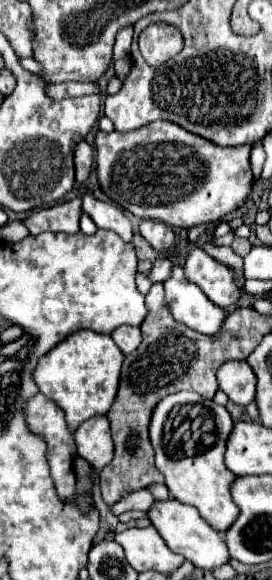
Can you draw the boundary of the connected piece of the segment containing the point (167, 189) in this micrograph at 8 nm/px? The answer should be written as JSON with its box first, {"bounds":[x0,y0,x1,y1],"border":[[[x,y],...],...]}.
{"bounds":[94,121,252,229],"border":[[[152,121],[128,133],[98,131],[94,137],[94,145],[96,145],[96,175],[102,191],[116,205],[120,205],[122,209],[130,211],[140,219],[156,219],[176,229],[190,229],[226,217],[228,213],[242,207],[250,195],[252,147],[248,143],[240,147],[220,147],[196,133],[184,131],[176,123]]]}

